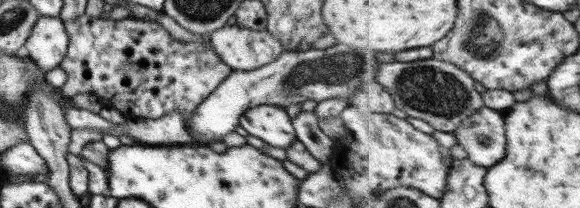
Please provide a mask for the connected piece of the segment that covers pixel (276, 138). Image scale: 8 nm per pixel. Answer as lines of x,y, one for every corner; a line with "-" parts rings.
257,105
245,111
239,120
239,125
249,135
269,143
271,147
286,150
291,143
297,141
292,118
287,115
283,107

